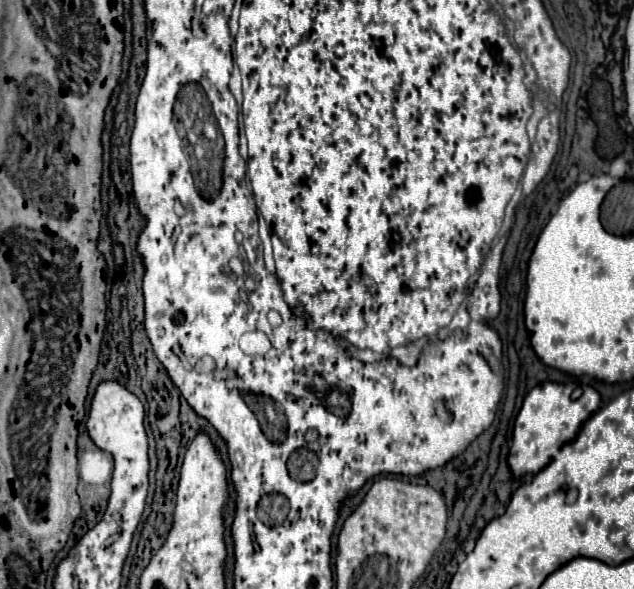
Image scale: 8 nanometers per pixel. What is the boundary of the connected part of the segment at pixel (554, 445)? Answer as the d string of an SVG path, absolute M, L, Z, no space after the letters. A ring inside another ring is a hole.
M544 382L532 388L526 396L522 410L514 422L514 440L508 456L508 464L514 476L520 478L526 472L540 472L550 460L554 460L556 452L564 444L572 442L578 436L582 424L598 410L600 394L592 386L586 386L584 394L578 400L570 398L572 388L574 384Z

